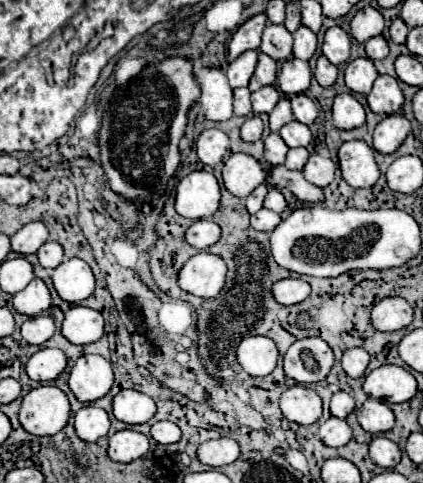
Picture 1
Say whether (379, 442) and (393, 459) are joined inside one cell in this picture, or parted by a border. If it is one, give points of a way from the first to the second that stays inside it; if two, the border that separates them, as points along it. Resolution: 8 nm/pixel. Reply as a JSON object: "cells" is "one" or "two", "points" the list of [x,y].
{"cells":"one","points":[[386,453]]}

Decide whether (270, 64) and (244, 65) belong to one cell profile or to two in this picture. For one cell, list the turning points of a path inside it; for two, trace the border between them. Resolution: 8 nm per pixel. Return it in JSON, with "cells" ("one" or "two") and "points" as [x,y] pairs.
{"cells":"two","points":[[248,88],[248,85],[250,84],[250,79],[252,78],[254,71],[256,70],[258,60],[257,50]]}

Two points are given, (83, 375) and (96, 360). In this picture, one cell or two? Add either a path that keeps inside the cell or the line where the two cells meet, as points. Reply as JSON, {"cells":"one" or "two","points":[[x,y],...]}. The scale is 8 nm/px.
{"cells":"one","points":[[93,370]]}

